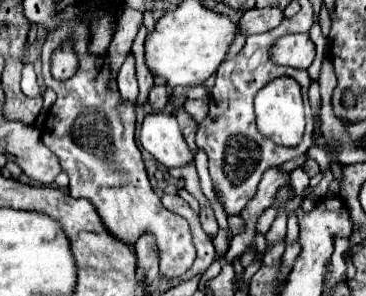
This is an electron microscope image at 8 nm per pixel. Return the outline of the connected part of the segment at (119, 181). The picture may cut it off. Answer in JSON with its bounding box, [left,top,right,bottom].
[41,19,195,277]

